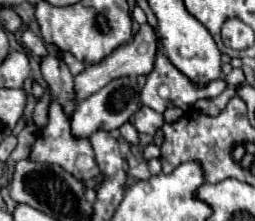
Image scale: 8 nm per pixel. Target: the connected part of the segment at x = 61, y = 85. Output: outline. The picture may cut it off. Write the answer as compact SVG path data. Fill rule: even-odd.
M46 55L40 61L42 77L50 85L52 95L58 99L58 103L64 107L66 115L72 115L74 103L74 77L70 75L66 63L54 55Z

